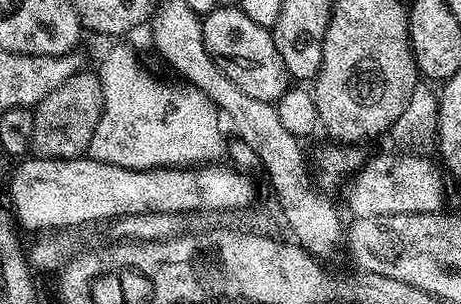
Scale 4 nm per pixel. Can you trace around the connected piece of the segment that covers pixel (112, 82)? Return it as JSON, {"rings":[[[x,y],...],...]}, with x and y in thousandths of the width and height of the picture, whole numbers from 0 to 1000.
{"rings":[[[271,148],[249,151],[230,181],[228,204],[215,224],[215,250],[223,286],[223,378],[215,391],[215,418],[206,418],[206,444],[197,444],[191,513],[200,526],[304,563],[334,563],[351,549],[436,549],[479,530],[477,516],[488,503],[482,388],[469,345],[434,296],[401,286],[393,303],[338,273],[312,240],[286,168]]]}

